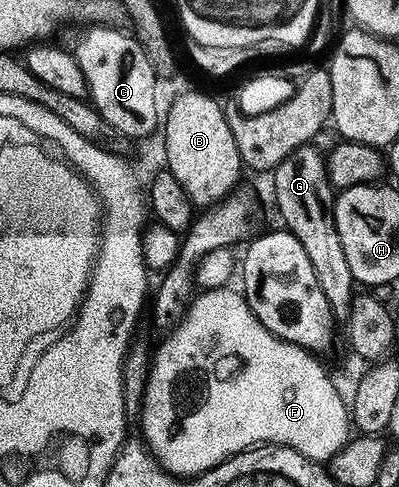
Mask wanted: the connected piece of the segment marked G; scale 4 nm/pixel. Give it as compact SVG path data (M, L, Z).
M308 143L292 150L292 154L274 168L274 208L286 223L283 224L285 231L291 232L296 242L304 246L304 254L308 254L308 262L312 262L312 270L316 270L316 282L320 282L320 290L324 290L324 298L328 298L330 313L335 321L345 322L352 298L356 295L356 281L352 270L348 270L348 258L344 246L340 246L340 234L336 234L336 190L330 185L326 173L326 157L314 147L313 143Z

